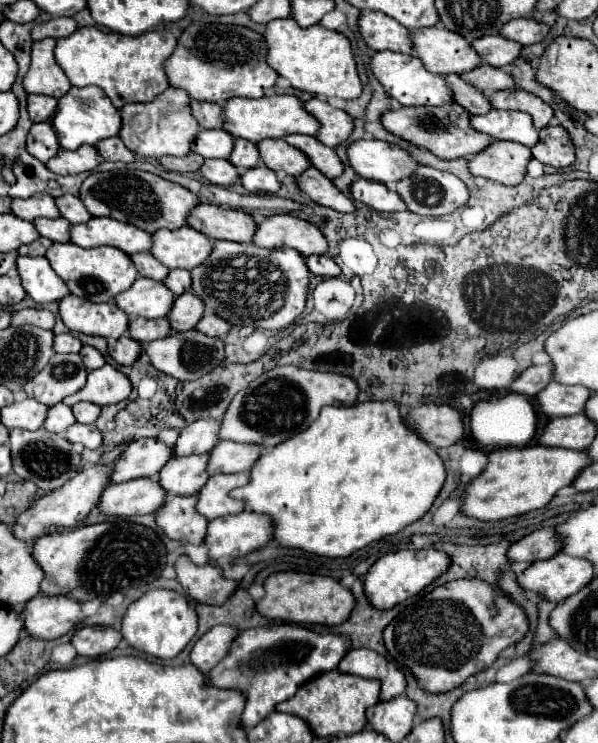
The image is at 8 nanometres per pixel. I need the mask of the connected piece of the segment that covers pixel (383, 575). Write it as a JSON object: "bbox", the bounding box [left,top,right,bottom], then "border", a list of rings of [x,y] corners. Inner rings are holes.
{"bbox":[363,548,447,610],"border":[[[431,548],[429,550],[399,550],[393,554],[385,554],[365,574],[365,580],[363,580],[365,596],[373,608],[389,610],[397,606],[399,602],[421,592],[427,584],[431,584],[431,580],[439,578],[443,574],[443,568],[447,568],[447,556]]]}

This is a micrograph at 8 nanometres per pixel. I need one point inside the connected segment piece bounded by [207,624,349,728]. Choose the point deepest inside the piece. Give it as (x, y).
(268, 664)

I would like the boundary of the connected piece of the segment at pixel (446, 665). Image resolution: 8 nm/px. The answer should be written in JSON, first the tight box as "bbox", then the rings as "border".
{"bbox":[383,580,525,694],"border":[[[453,580],[399,612],[385,628],[383,642],[391,658],[417,678],[421,690],[441,694],[489,668],[499,652],[521,640],[525,632],[525,612],[499,588],[477,580]]]}

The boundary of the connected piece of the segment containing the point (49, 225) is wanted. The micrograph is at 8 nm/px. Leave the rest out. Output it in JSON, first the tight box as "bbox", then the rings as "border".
{"bbox":[33,218,71,242],"border":[[[39,218],[33,222],[41,236],[45,236],[53,242],[69,242],[71,222],[67,222],[65,218]]]}

